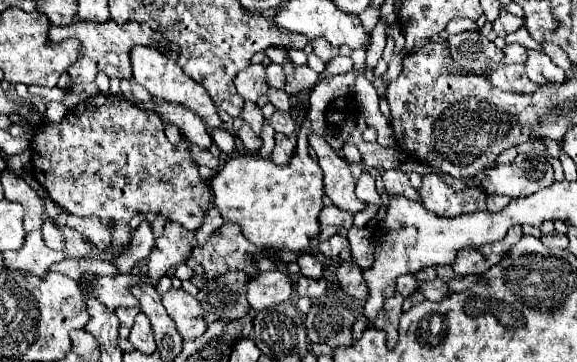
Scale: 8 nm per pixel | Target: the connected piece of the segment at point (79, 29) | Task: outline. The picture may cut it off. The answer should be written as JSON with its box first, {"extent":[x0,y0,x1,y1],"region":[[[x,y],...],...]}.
{"extent":[49,21,168,79],"region":[[[73,21],[71,25],[65,27],[51,27],[49,29],[49,39],[59,43],[63,39],[75,37],[77,41],[81,41],[81,51],[83,55],[91,57],[97,61],[99,71],[103,71],[107,77],[117,77],[117,79],[131,79],[131,49],[135,45],[156,46],[162,42],[167,49],[168,40],[160,33],[153,31],[147,24],[135,23],[135,21],[127,21],[123,25],[115,23],[115,21],[105,21],[105,23],[91,23],[91,21]]]}

